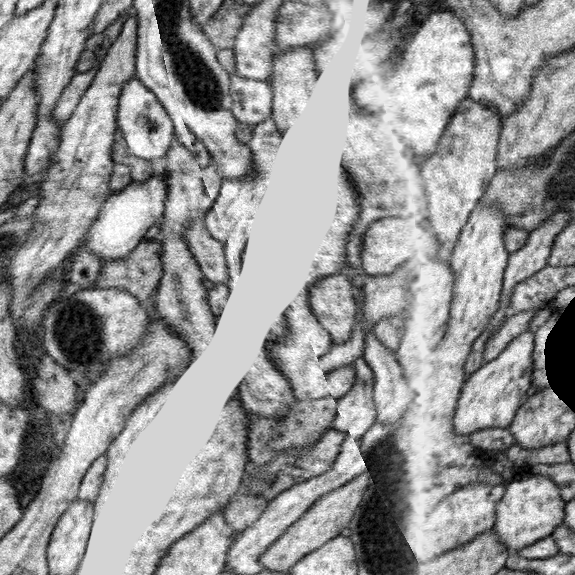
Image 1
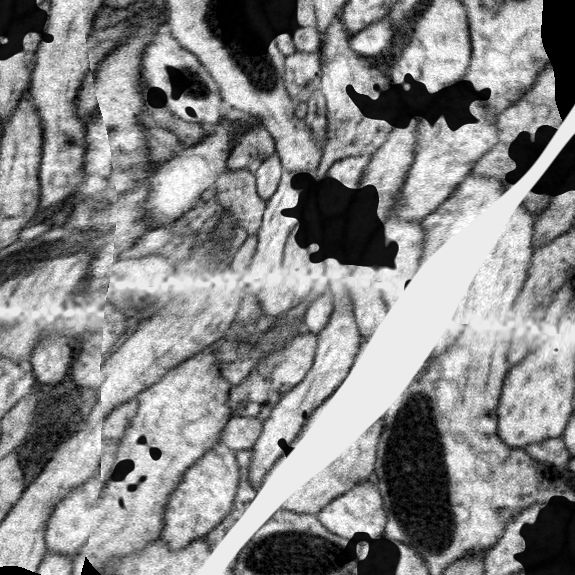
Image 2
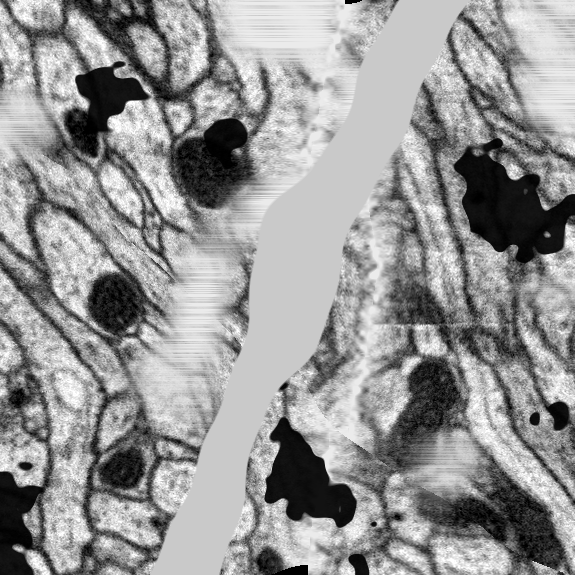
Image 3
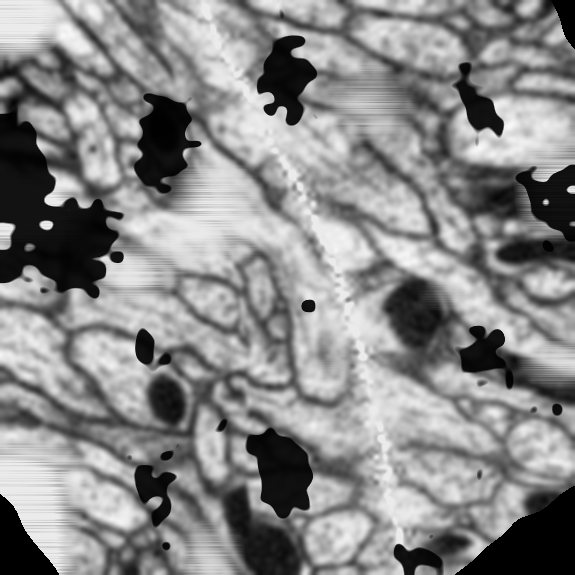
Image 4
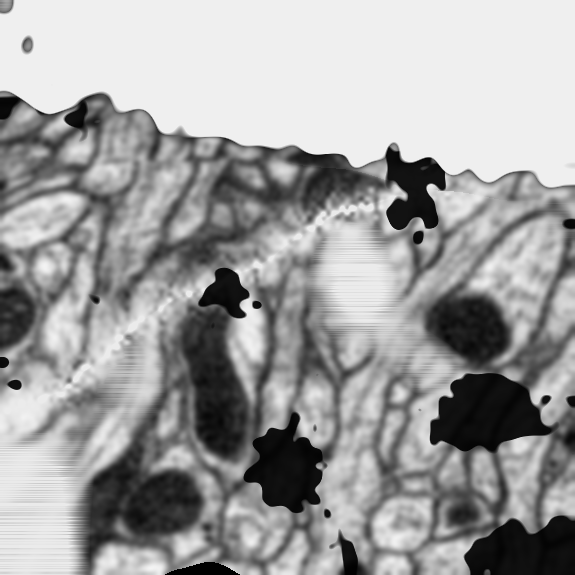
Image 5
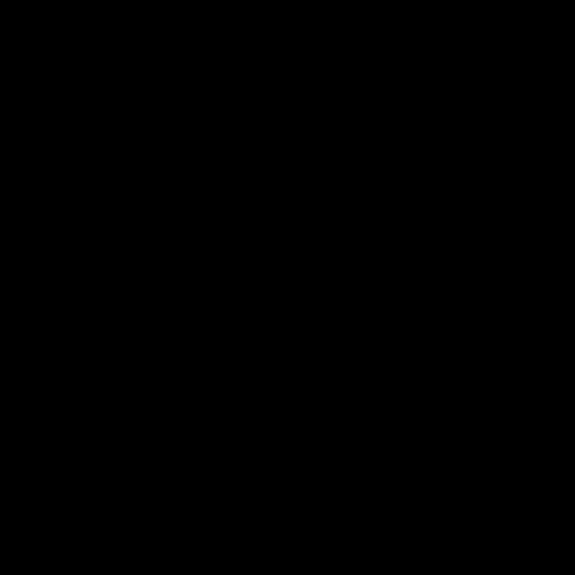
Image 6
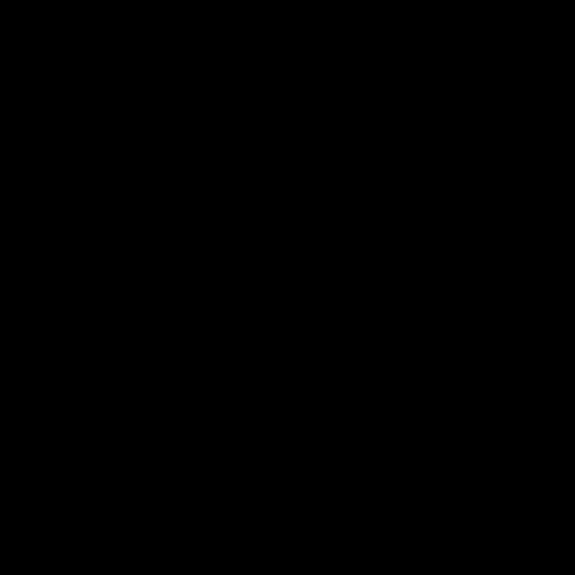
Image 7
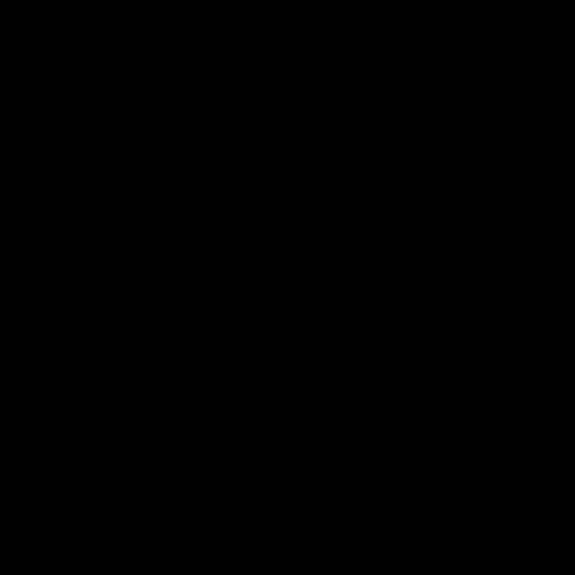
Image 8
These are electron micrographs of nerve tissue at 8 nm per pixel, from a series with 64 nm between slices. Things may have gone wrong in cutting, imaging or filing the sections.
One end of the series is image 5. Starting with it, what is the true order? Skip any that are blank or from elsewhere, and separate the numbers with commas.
5, 3, 4, 1, 2

